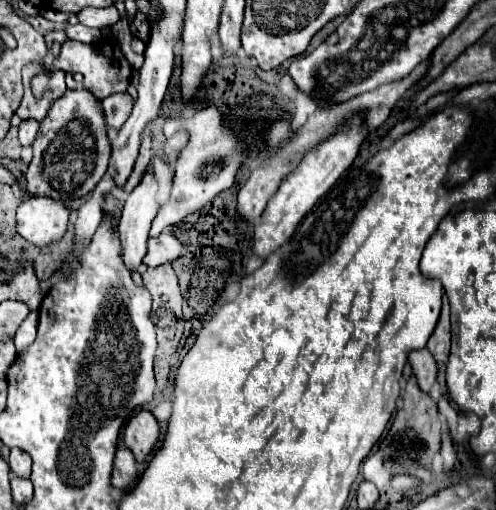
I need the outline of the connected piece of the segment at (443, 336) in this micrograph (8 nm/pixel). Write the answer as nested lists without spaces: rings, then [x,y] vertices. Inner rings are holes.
[[[443,298],[443,310],[441,310],[441,318],[437,322],[435,332],[431,334],[429,342],[427,342],[427,350],[433,354],[435,362],[441,364],[447,360],[449,356],[449,346],[451,346],[451,334],[449,334],[449,300]]]

